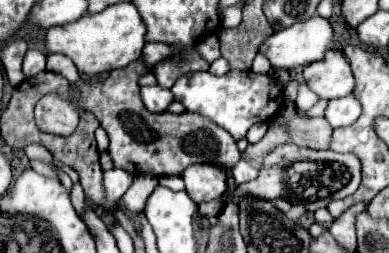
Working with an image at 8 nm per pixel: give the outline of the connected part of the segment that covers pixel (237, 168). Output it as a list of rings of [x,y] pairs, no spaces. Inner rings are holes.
[[[239,160],[235,166],[233,166],[233,178],[237,184],[243,184],[243,182],[249,182],[253,178],[257,178],[259,170],[255,164],[247,162],[247,160]]]

